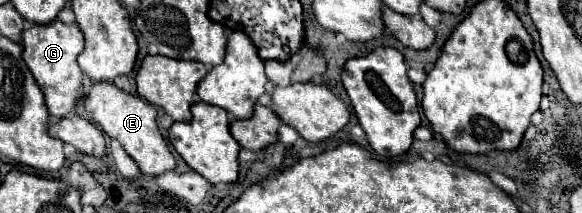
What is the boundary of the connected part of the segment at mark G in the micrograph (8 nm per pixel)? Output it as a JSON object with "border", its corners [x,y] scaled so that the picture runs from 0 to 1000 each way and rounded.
{"border":[[[98,89],[81,117],[53,117],[50,136],[40,146],[36,221],[40,221],[40,286],[46,296],[60,380],[67,390],[67,408],[77,446],[84,531],[98,559],[125,531],[132,465],[143,455],[143,427],[139,427],[143,343],[132,305],[132,258],[143,230],[139,136],[129,108],[112,117]]]}

